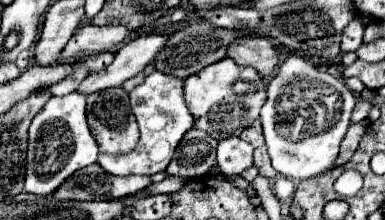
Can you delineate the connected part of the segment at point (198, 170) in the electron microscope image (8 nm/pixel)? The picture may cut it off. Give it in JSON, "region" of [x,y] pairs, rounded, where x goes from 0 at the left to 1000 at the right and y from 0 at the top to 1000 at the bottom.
{"region":[[[496,582],[470,636],[470,664],[460,664],[449,727],[434,755],[434,791],[470,809],[532,800],[543,764],[558,745],[558,682],[558,627],[548,627],[527,591]]]}

